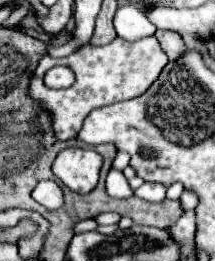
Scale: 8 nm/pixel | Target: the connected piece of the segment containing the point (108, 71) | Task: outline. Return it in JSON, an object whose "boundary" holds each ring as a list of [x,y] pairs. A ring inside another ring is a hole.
{"boundary":[[[117,37],[103,47],[85,45],[77,53],[61,59],[43,55],[29,81],[29,97],[39,101],[41,109],[53,117],[51,125],[53,125],[55,137],[59,141],[69,141],[77,135],[77,131],[81,129],[81,123],[89,115],[89,111],[93,111],[97,107],[113,105],[119,101],[129,101],[129,99],[143,95],[151,87],[151,83],[159,77],[159,73],[167,61],[169,59],[167,59],[165,51],[161,49],[161,45],[155,37],[145,37],[139,41],[125,41],[125,39]],[[55,65],[67,65],[75,71],[75,83],[69,89],[47,89],[43,85],[45,71]]]}

